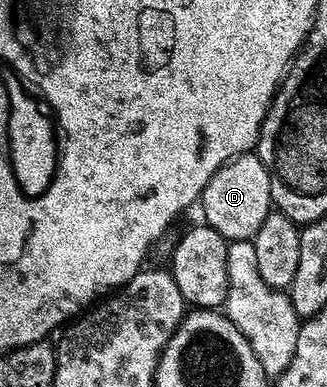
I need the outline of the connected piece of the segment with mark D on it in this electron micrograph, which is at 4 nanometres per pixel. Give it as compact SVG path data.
M257 154L235 156L212 174L200 197L201 219L227 242L253 240L256 230L272 210L272 186L264 162Z

